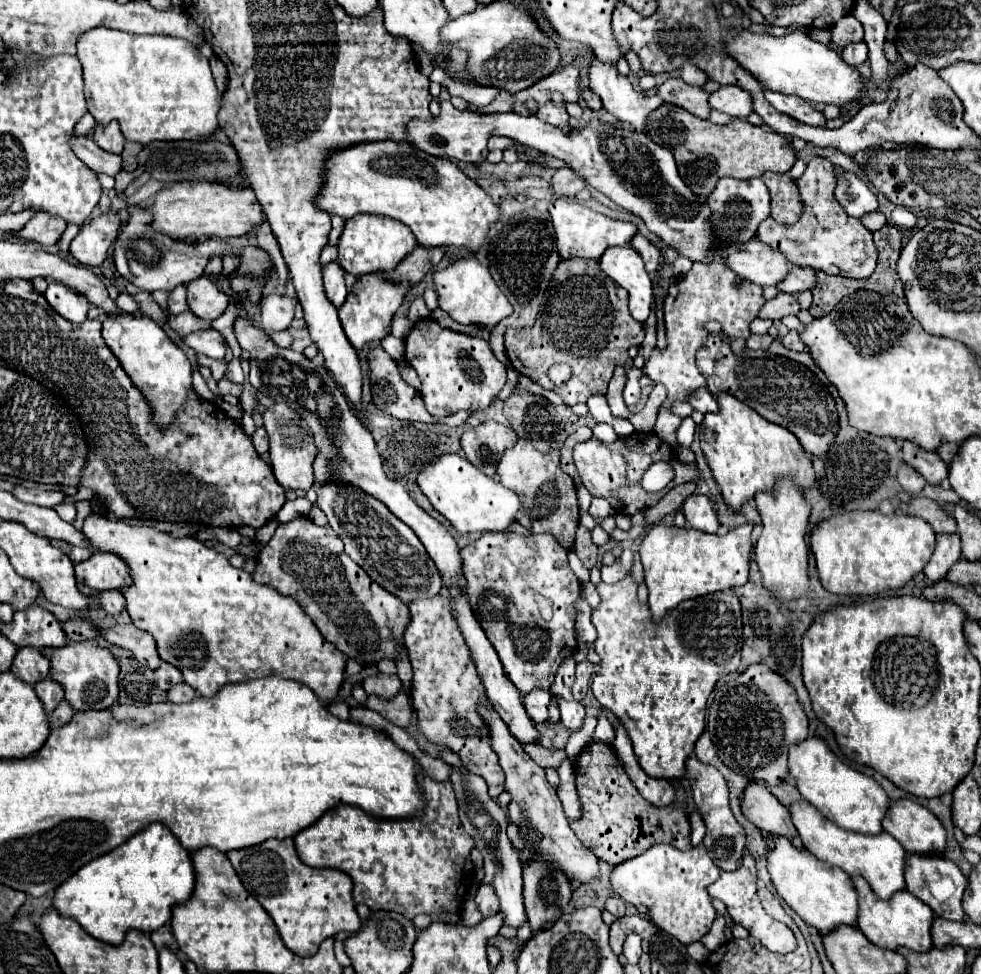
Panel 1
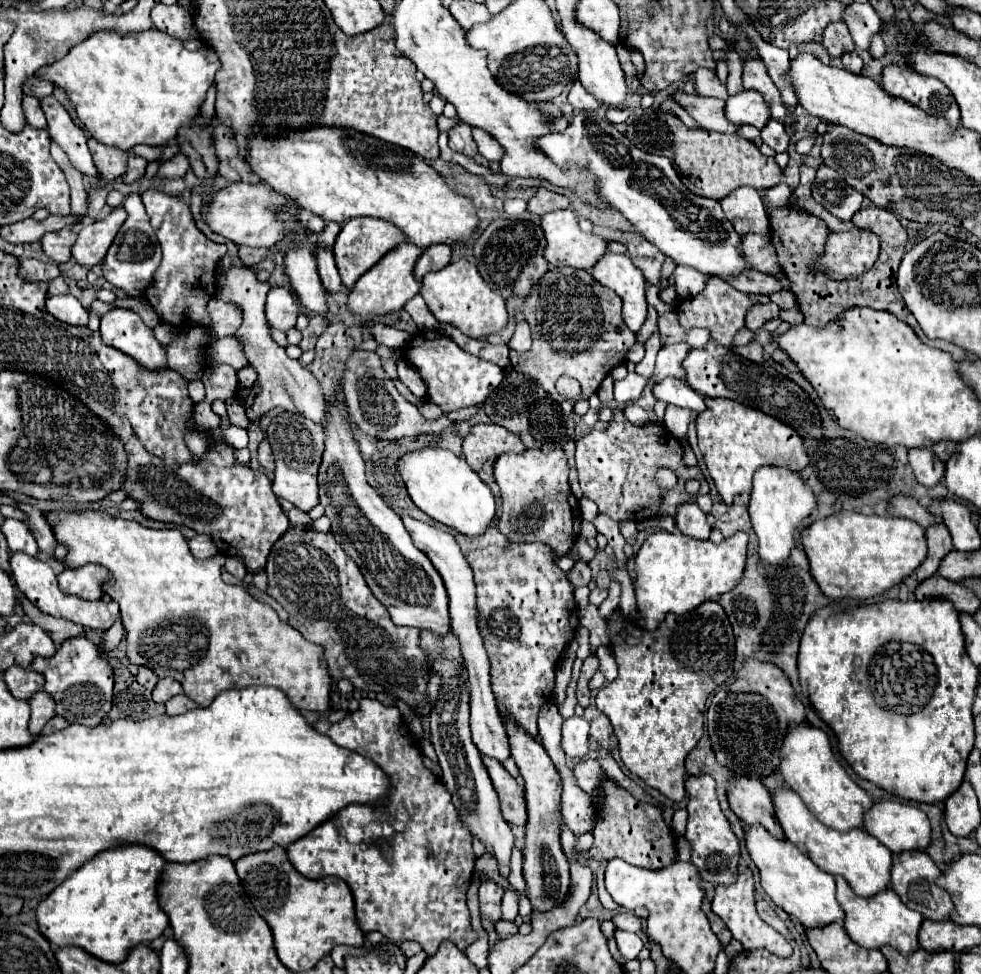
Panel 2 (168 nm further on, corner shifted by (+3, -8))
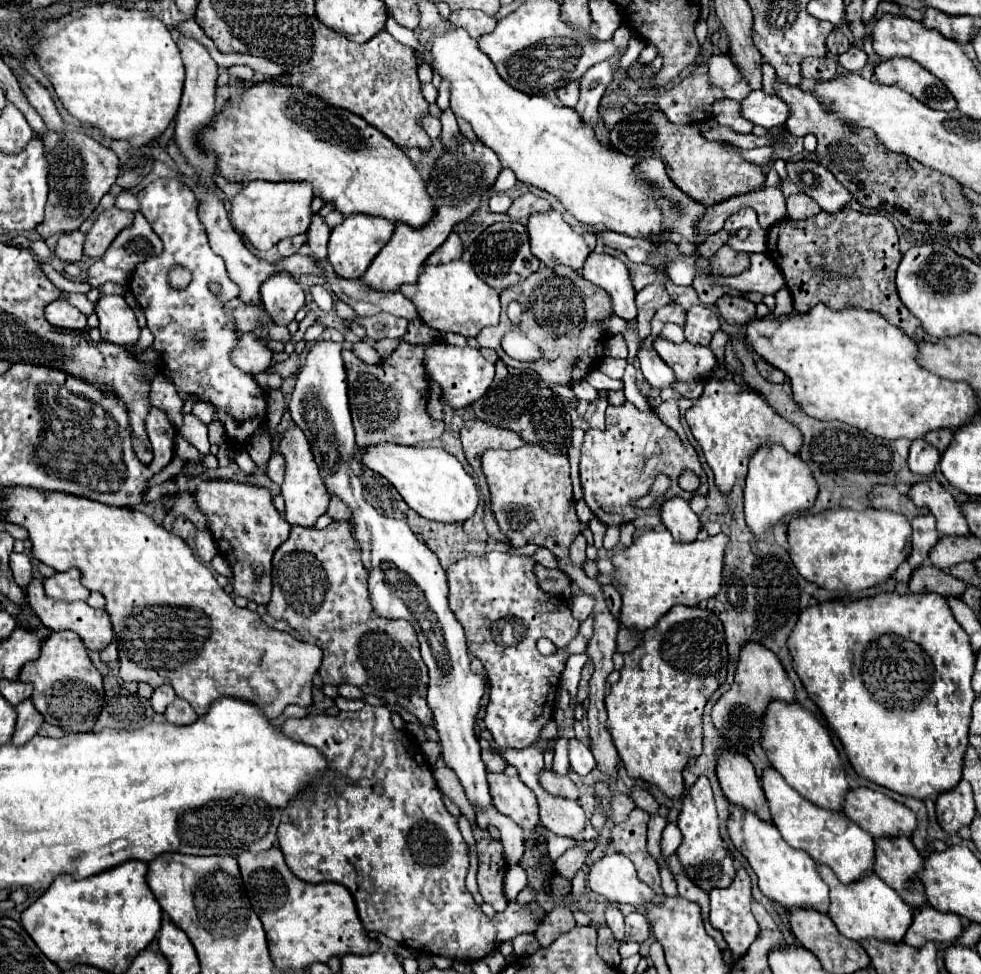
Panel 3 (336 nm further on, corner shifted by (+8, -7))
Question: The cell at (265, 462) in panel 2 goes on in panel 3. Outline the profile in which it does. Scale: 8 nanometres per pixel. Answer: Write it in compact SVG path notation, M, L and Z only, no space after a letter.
M272 453L270 461L268 461L268 477L270 477L274 483L282 485L282 483L284 483L284 469L286 469L284 455L280 455L280 453Z

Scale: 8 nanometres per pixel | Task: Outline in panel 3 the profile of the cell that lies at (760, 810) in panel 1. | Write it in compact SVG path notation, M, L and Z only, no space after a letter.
M718 747L716 753L716 773L728 801L756 813L760 819L770 823L768 801L748 757L742 753L728 753L724 747Z

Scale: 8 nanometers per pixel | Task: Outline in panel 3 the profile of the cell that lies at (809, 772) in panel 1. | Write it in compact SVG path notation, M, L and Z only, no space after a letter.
M774 701L768 705L768 717L764 717L764 737L760 739L770 765L786 779L790 787L818 807L842 811L842 801L850 789L842 761L828 731L806 707L796 701L792 705L784 705L784 701Z

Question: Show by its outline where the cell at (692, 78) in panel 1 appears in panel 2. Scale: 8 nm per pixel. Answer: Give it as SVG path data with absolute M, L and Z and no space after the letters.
M697 70L695 76L693 76L693 82L695 82L695 90L697 94L701 96L715 96L715 98L723 98L727 100L727 88L725 84L721 84L715 76L713 70Z

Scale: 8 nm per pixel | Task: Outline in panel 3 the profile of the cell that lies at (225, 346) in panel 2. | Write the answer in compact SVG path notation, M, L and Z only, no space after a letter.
M244 333L242 339L236 345L236 351L232 353L232 361L242 371L258 375L258 373L270 369L270 365L272 365L272 351L254 333Z

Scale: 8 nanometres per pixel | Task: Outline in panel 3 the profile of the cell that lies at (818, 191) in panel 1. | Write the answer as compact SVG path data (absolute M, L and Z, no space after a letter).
M724 245L718 249L718 253L712 257L712 273L710 275L740 275L750 267L748 253L738 253L730 245Z

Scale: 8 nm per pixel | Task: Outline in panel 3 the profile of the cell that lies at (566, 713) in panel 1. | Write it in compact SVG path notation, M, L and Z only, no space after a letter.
M578 739L570 741L570 765L578 775L588 775L592 769L596 769L594 755Z

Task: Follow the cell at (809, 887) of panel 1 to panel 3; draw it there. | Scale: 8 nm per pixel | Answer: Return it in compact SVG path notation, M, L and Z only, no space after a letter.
M734 807L734 811L728 817L728 835L734 843L734 847L748 859L750 867L754 869L758 877L760 891L770 899L778 901L782 907L806 907L816 909L820 913L828 911L830 899L828 899L828 885L822 881L822 877L816 873L816 863L806 851L792 849L780 835L780 831L766 821L760 821L754 813L748 813L746 809Z

